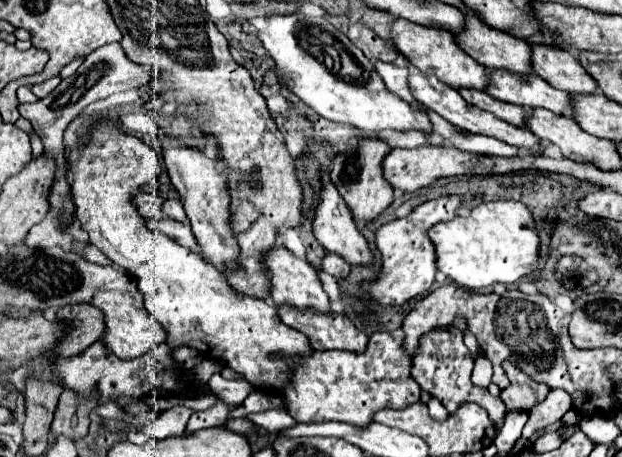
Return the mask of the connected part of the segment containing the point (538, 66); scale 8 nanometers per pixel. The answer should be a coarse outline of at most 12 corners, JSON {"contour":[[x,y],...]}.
{"contour":[[531,45],[535,75],[567,93],[595,79],[563,49]]}

